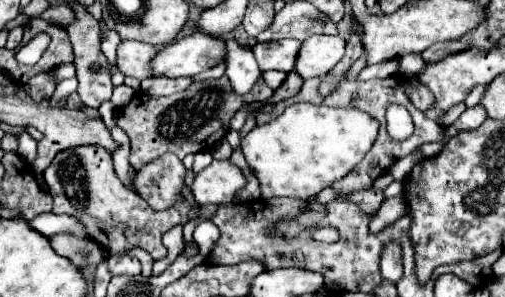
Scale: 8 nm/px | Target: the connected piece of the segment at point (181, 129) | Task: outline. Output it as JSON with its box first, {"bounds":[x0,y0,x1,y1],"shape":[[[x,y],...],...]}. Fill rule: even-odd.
{"bounds":[117,77,249,171],"shape":[[[219,77],[213,81],[195,81],[191,83],[191,87],[187,87],[181,93],[169,95],[169,97],[151,97],[147,93],[137,93],[129,105],[125,105],[119,115],[117,115],[117,125],[129,135],[131,139],[131,155],[129,155],[129,163],[135,171],[139,171],[143,165],[147,165],[149,161],[165,155],[165,153],[175,153],[179,159],[185,159],[185,155],[189,153],[197,153],[197,151],[209,151],[211,149],[211,141],[215,145],[215,141],[219,141],[221,137],[227,135],[229,131],[229,121],[231,117],[241,109],[243,103],[247,103],[249,97],[247,95],[235,95],[229,83],[229,77]]]}

